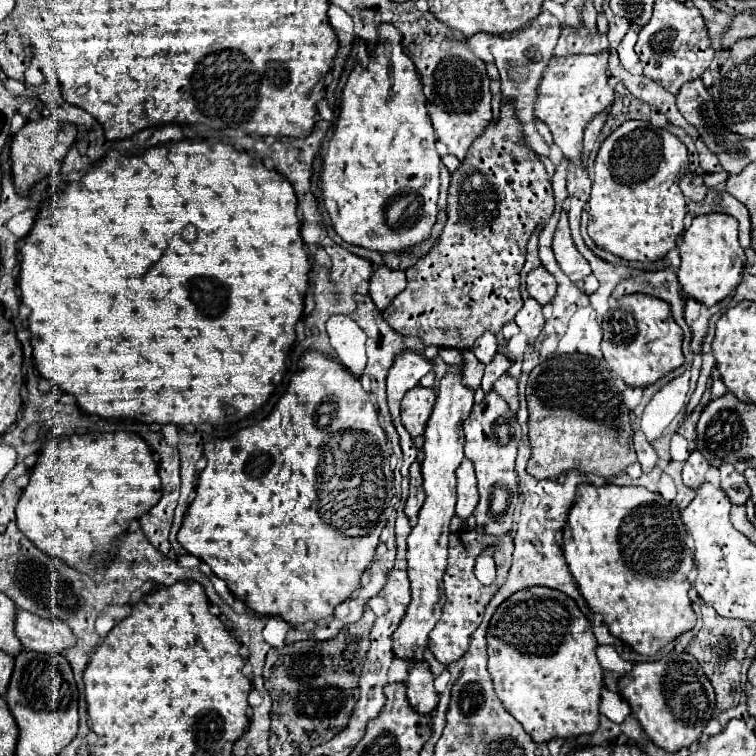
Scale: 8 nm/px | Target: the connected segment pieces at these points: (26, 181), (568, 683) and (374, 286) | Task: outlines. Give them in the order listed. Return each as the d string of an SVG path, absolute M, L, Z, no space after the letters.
M40 116L38 120L28 120L24 128L18 134L14 134L10 146L10 160L12 160L12 178L20 194L26 196L38 180L52 176L60 170L60 164L68 154L70 146L74 144L76 134L78 128L74 124L60 122L56 118L46 118L46 116Z
M546 586L512 594L496 608L486 642L494 690L534 742L596 732L604 684L596 660L598 642L590 622L570 596Z
M380 266L370 278L370 296L378 310L384 310L394 296L398 296L406 288L406 274L402 270L390 270L388 266Z

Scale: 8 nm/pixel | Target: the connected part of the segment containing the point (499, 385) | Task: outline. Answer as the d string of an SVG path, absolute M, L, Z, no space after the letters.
M508 374L502 376L496 384L494 384L494 392L498 392L510 406L512 412L518 410L518 382L514 378L510 378Z

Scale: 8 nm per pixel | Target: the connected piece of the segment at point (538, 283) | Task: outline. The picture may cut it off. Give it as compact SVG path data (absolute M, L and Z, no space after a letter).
M542 266L532 270L526 280L528 294L538 302L538 304L548 304L556 296L556 280L550 272L546 272Z

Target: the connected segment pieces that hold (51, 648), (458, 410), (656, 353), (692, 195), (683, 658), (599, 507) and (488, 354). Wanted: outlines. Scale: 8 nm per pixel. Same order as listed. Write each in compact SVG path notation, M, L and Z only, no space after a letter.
M18 610L14 618L14 632L24 650L60 654L76 644L70 626L62 620L50 620L34 616L32 612Z
M442 348L440 358L450 364L452 368L440 380L438 398L432 410L432 416L424 430L424 460L422 460L422 476L424 476L424 492L426 502L418 512L418 522L408 536L408 578L412 586L412 600L406 608L402 622L398 624L396 632L392 634L392 650L400 658L416 658L428 644L428 634L438 624L442 616L442 608L446 604L442 576L446 570L448 558L448 532L450 532L450 518L454 516L456 506L456 468L464 458L464 432L462 422L472 410L474 392L464 388L460 382L460 350L456 348Z
M648 294L620 298L602 320L602 354L610 370L628 386L648 386L684 364L682 328L674 322L670 304Z
M688 172L682 176L680 190L688 200L694 200L694 202L702 202L706 196L706 186L702 182L702 176L698 176L694 172Z
M672 650L656 662L634 664L632 670L618 680L618 688L628 700L632 716L640 722L642 730L656 746L668 752L678 752L698 740L716 708L714 688L708 676L700 662L684 650Z
M580 484L576 488L576 500L568 516L570 542L562 548L568 570L588 606L602 614L610 634L628 642L642 656L654 656L670 640L696 624L696 614L688 598L688 576L694 568L694 560L682 526L678 506L646 488L614 484Z
M482 334L474 346L472 346L472 352L474 356L482 362L482 364L488 364L492 360L492 356L498 352L498 344L496 344L496 336L494 334Z

